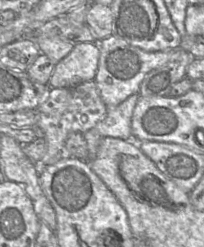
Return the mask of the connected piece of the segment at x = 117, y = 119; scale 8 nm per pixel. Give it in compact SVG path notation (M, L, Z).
M134 94L115 107L109 107L108 112L94 128L83 133L87 142L89 162L97 155L99 144L104 137L135 139L132 134L132 116L135 106L141 96Z

